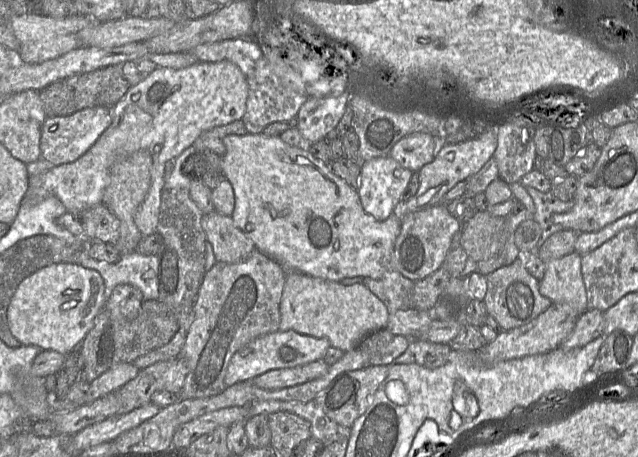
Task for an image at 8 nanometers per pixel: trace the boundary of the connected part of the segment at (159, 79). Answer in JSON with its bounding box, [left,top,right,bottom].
[27,60,248,236]

